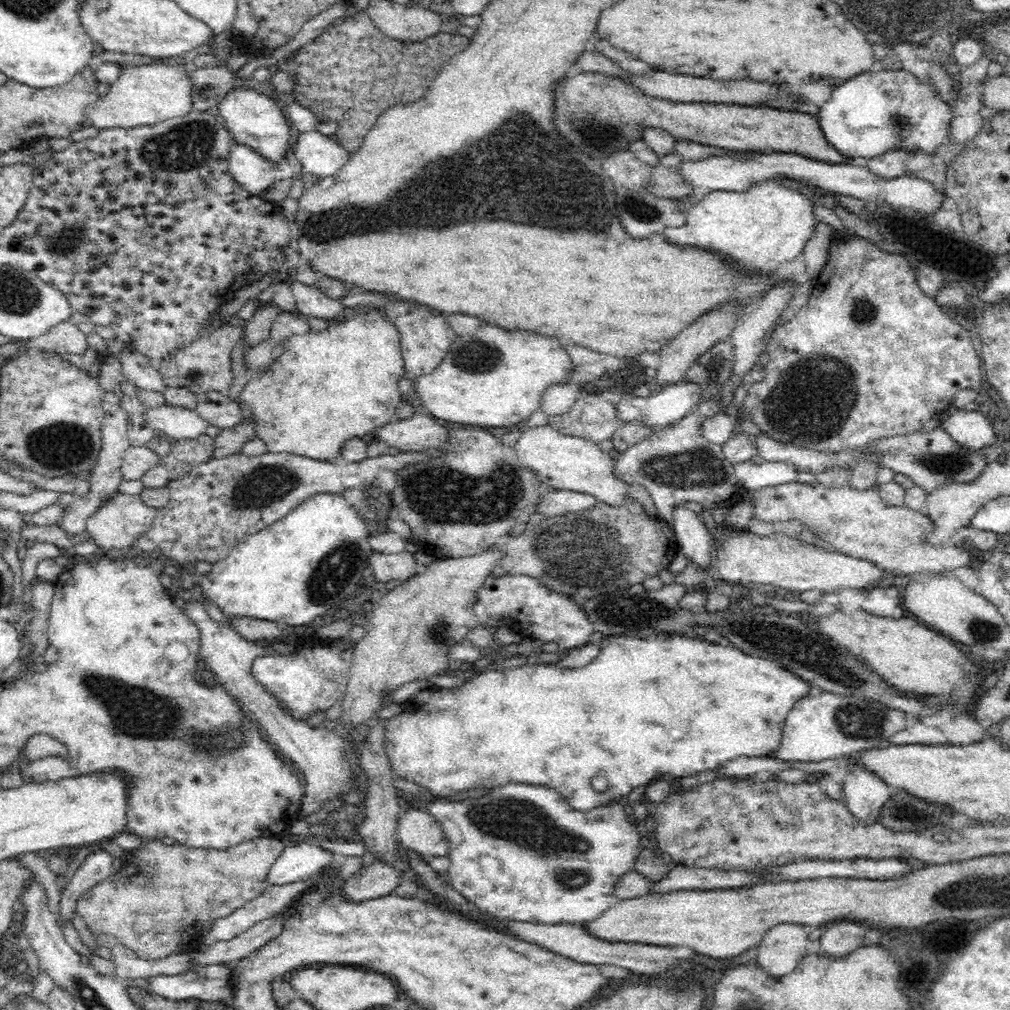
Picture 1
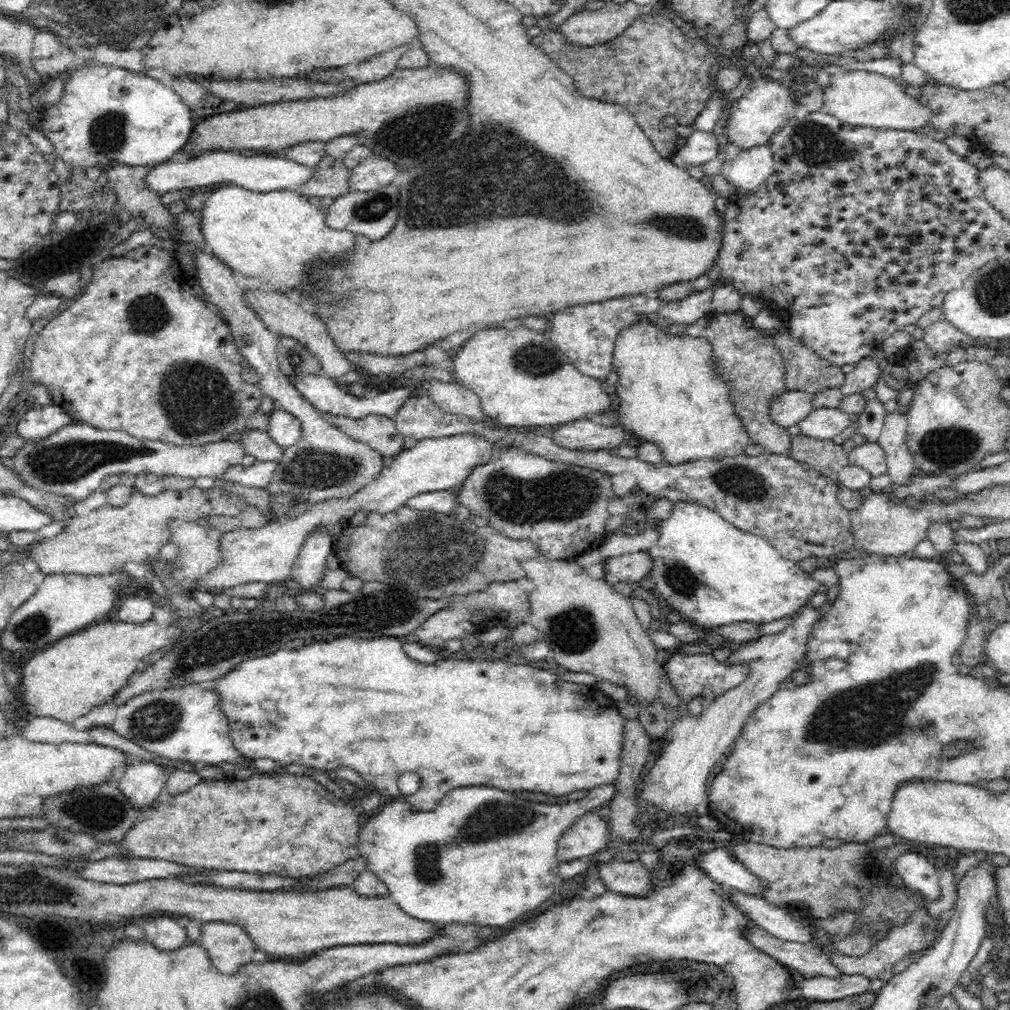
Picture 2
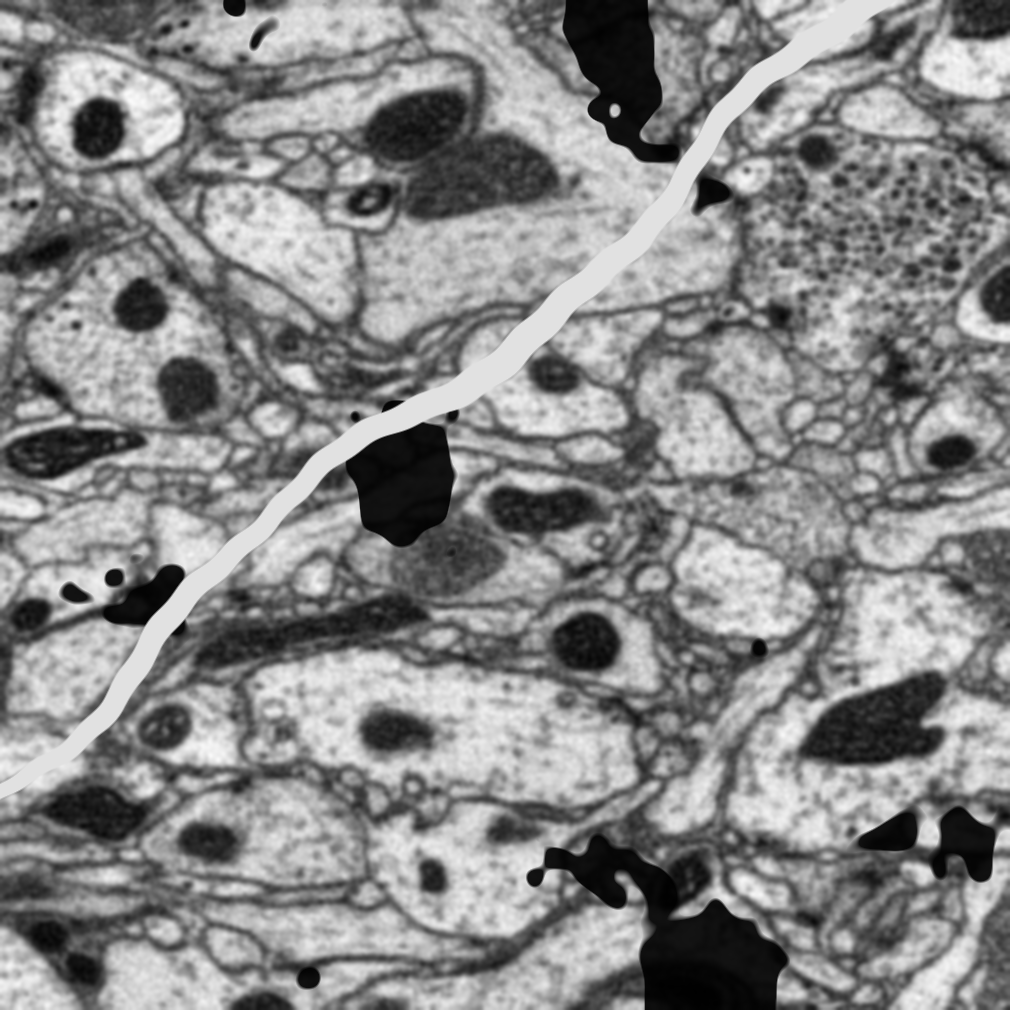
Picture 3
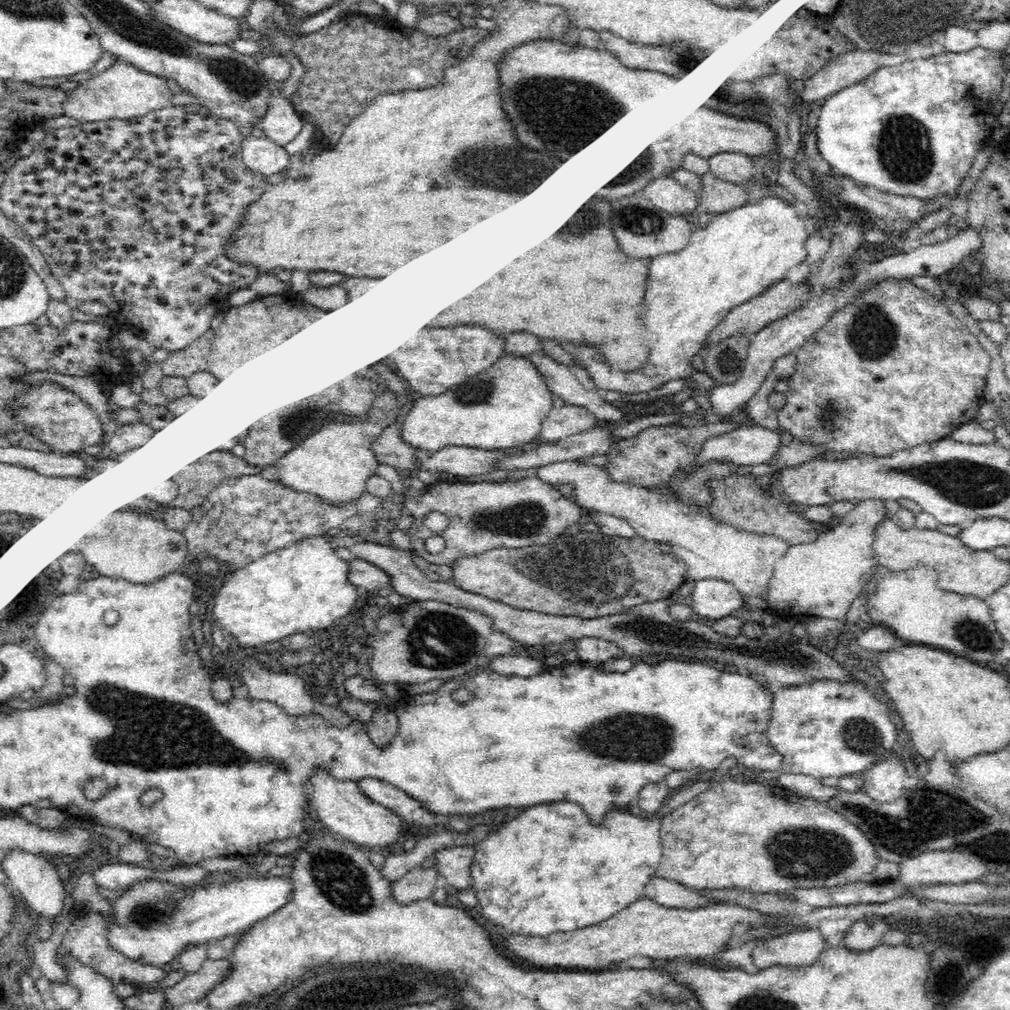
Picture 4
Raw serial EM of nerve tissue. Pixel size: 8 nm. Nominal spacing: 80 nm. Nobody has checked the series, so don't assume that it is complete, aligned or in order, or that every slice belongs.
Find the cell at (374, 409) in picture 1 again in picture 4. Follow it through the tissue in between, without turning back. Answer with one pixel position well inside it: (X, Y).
(332, 465)

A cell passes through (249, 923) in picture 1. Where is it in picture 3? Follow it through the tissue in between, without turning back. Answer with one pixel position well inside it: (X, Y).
(803, 938)

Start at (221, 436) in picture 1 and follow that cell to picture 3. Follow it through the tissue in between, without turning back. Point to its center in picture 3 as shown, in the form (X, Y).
(744, 367)

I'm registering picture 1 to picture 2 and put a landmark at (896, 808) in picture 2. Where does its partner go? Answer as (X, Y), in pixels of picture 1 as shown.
(113, 808)

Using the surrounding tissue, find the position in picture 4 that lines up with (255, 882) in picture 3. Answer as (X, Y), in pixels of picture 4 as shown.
(769, 887)

